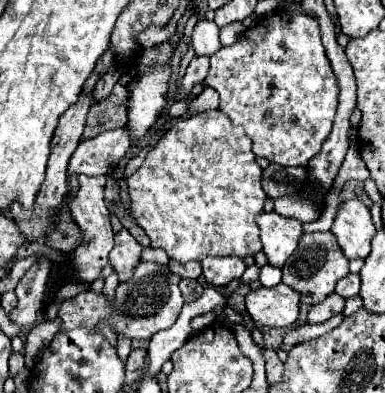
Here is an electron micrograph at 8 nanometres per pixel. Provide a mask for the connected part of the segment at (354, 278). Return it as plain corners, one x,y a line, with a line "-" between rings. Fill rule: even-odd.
347,274
335,286
335,292
343,298
353,298
359,294
359,274

